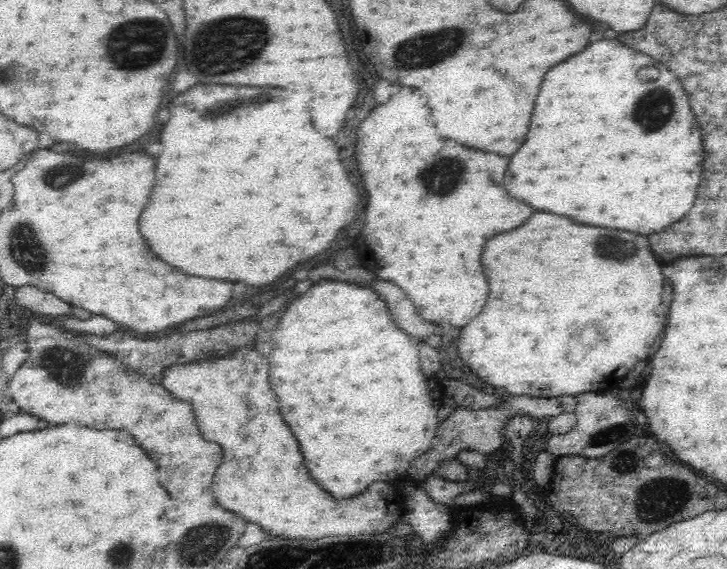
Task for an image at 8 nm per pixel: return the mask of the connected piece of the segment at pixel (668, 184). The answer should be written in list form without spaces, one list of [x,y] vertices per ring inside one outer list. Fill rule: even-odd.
[[[598,40],[544,74],[530,130],[520,150],[510,158],[504,186],[510,196],[528,202],[536,210],[570,216],[572,222],[586,226],[602,224],[648,234],[680,220],[690,210],[704,158],[700,142],[700,128],[680,80],[660,62],[642,52],[636,54],[618,40]]]

